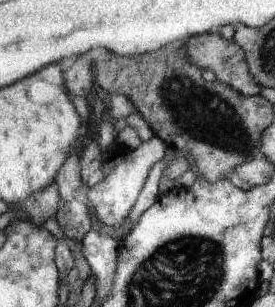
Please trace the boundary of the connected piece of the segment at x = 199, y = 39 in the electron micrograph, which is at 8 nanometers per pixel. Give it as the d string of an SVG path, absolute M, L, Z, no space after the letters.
M209 32L187 38L182 45L187 56L216 75L215 80L229 85L241 95L259 94L259 87L244 62L244 53L232 40L225 40L217 32Z

